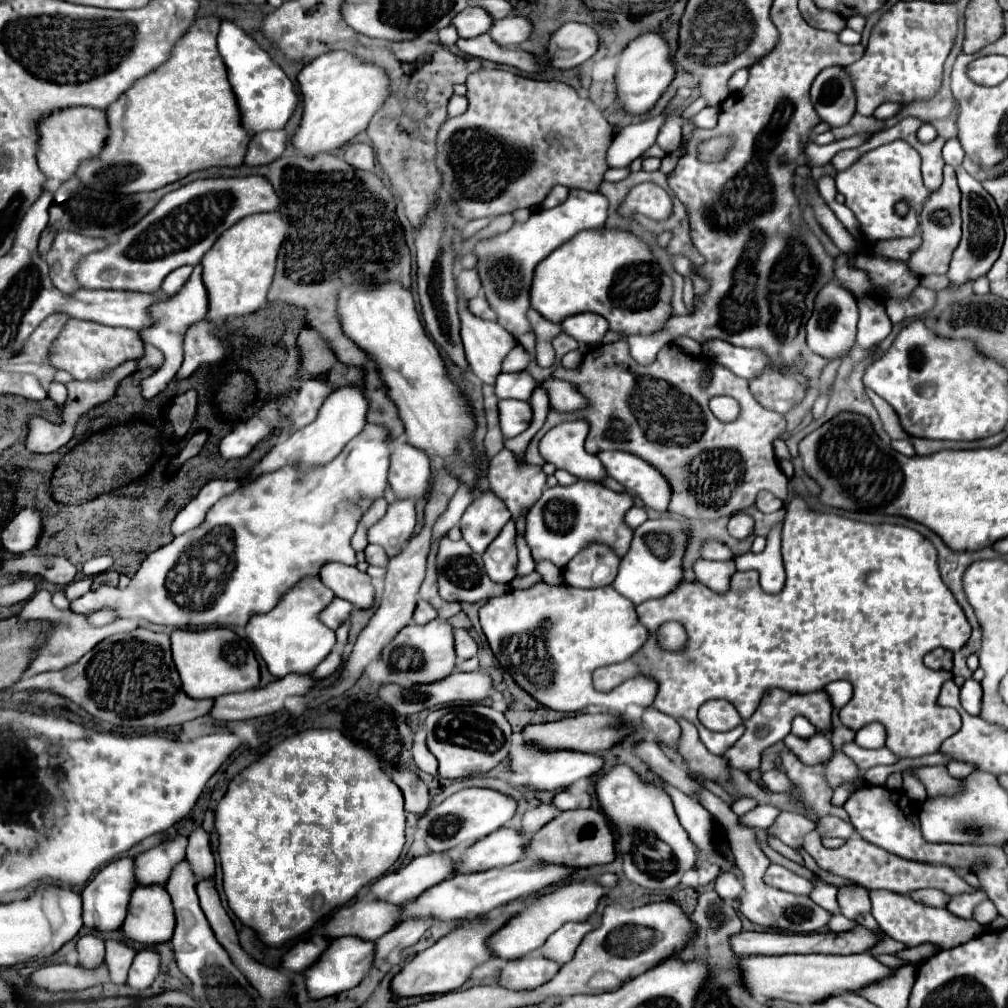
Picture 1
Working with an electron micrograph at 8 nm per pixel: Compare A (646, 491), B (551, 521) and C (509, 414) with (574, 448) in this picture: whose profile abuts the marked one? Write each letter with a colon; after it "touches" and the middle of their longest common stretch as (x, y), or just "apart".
A: touches (602, 464)
B: touches (588, 480)
C: apart

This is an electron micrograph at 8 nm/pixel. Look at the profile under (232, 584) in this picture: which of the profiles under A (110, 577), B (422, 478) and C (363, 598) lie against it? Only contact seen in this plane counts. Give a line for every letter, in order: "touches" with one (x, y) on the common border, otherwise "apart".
A: touches (105, 583)
B: touches (389, 463)
C: touches (335, 562)

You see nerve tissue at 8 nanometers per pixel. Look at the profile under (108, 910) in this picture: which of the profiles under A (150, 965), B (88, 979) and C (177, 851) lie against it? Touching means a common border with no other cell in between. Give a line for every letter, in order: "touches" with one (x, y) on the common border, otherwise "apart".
A: apart
B: apart
C: touches (134, 872)

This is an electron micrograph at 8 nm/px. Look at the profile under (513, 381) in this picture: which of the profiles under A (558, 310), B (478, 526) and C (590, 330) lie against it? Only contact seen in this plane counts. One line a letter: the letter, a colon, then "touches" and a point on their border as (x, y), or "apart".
A: apart
B: apart
C: apart

